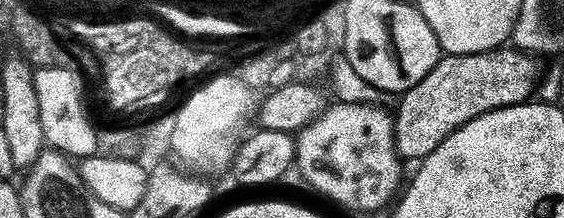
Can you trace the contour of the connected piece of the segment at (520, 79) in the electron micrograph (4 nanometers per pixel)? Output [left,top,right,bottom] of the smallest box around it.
[394,46,539,161]

